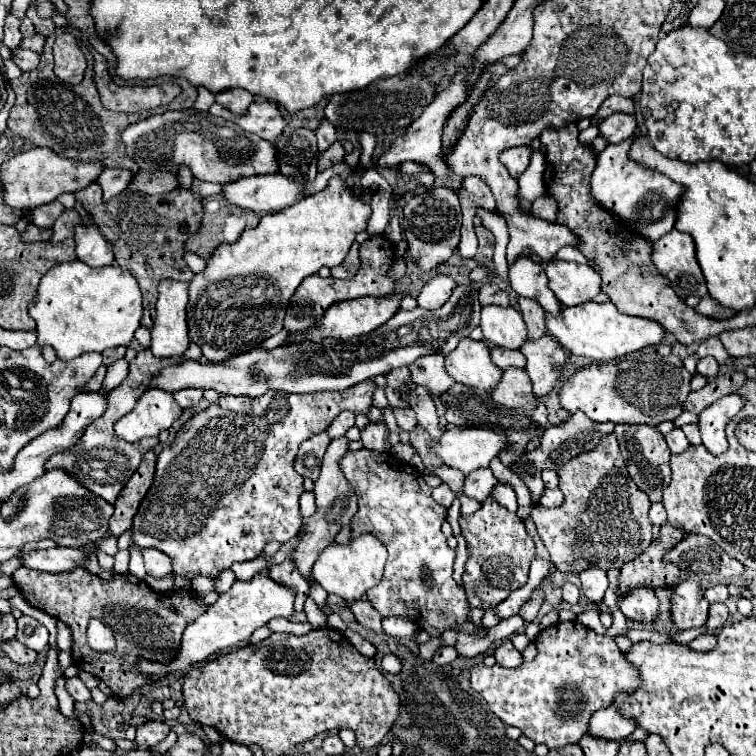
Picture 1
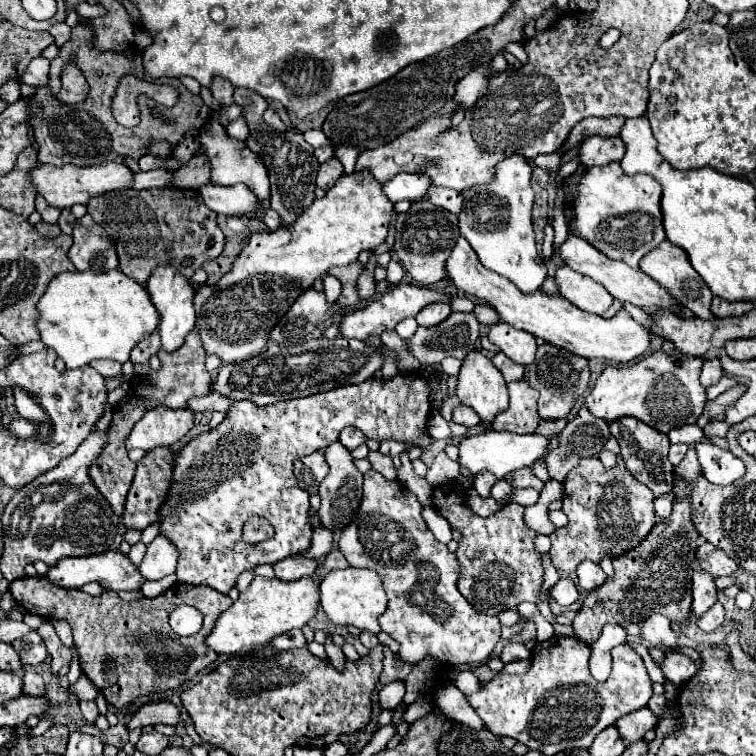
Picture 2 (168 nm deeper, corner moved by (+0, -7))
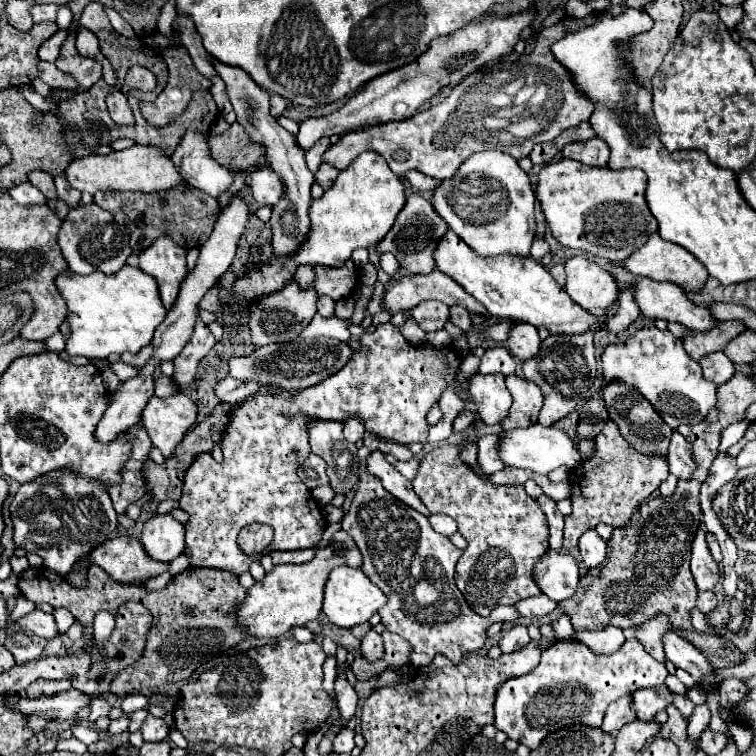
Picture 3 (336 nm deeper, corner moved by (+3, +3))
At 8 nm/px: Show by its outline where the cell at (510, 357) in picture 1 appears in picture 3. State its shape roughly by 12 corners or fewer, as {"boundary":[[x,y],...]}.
{"boundary":[[502,346],[488,348],[480,360],[482,374],[510,372],[514,358]]}

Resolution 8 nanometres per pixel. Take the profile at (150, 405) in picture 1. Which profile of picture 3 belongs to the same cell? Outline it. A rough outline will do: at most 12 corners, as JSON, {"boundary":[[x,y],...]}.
{"boundary":[[178,392],[152,396],[142,426],[164,458],[196,422],[196,404]]}

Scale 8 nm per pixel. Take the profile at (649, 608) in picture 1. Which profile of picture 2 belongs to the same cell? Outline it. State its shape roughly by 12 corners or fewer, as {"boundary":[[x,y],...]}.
{"boundary":[[663,614],[641,622],[645,646],[677,648],[677,636]]}

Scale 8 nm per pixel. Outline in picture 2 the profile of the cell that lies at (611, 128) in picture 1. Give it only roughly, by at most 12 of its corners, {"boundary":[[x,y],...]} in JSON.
{"boundary":[[591,136],[581,144],[585,166],[621,160],[625,144],[619,136]]}

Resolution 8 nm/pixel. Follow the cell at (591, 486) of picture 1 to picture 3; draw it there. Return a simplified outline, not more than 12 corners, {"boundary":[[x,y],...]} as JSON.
{"boundary":[[608,420],[574,468],[564,548],[598,522],[620,528],[668,476]]}

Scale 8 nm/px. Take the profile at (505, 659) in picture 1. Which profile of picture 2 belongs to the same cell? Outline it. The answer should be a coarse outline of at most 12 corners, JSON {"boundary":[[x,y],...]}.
{"boundary":[[507,644],[501,650],[503,664],[531,658],[523,644]]}

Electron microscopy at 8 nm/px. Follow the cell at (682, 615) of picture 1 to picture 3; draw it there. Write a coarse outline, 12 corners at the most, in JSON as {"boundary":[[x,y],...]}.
{"boundary":[[704,524],[692,544],[698,590],[712,590],[720,568],[706,544]]}

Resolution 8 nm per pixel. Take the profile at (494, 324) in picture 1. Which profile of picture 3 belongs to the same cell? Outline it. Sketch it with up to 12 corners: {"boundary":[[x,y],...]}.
{"boundary":[[514,326],[508,346],[514,358],[530,360],[540,350],[538,328]]}

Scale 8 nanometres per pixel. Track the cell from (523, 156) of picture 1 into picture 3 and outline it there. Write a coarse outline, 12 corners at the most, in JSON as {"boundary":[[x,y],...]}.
{"boundary":[[504,152],[432,192],[478,256],[530,256],[536,196]]}

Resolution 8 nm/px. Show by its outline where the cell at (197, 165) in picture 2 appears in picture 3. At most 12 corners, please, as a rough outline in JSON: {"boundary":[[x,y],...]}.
{"boundary":[[234,122],[210,136],[214,158],[246,170],[262,162],[266,148]]}

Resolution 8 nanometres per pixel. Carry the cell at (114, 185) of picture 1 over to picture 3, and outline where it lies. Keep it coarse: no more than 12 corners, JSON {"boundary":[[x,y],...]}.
{"boundary":[[186,130],[172,160],[184,182],[214,198],[232,174],[212,160],[208,136]]}

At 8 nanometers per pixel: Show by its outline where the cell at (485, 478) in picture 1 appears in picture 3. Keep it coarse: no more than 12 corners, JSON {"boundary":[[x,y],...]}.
{"boundary":[[498,434],[478,440],[478,464],[486,474],[504,468]]}

